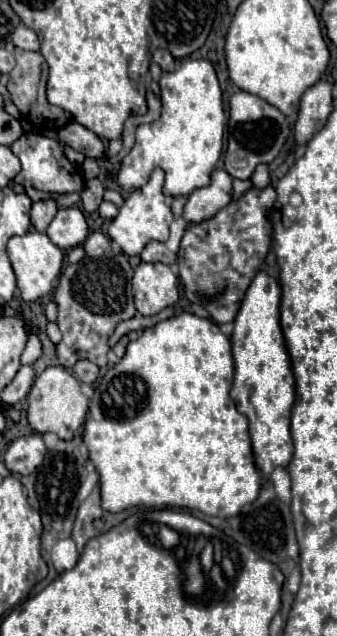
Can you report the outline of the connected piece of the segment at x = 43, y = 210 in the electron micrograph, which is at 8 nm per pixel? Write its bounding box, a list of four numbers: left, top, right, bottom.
[31,199,57,233]

